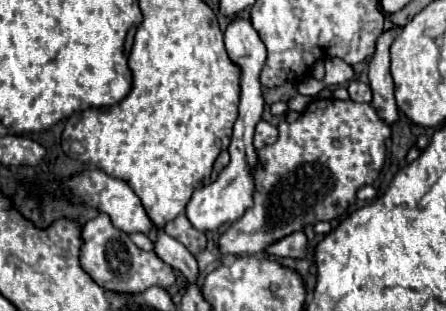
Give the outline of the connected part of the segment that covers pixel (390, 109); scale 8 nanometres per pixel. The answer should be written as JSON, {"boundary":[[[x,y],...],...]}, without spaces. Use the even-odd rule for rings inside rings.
{"boundary":[[[384,32],[378,38],[376,54],[370,60],[370,88],[372,88],[372,106],[380,114],[380,118],[392,126],[398,122],[398,106],[394,100],[394,82],[390,76],[390,44],[394,40],[394,32]]]}

